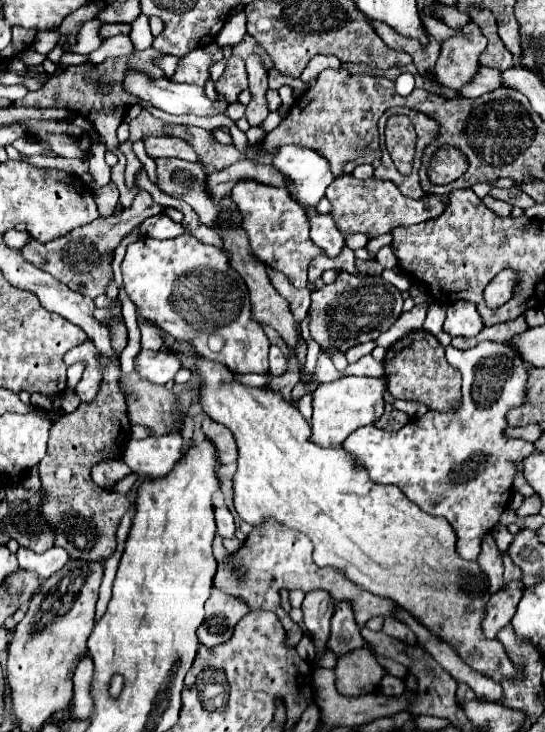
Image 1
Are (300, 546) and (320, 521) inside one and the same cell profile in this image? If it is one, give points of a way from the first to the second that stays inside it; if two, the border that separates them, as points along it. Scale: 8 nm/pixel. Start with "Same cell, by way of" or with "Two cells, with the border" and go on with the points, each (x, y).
Two cells, with the border (272, 519), (274, 519), (278, 524), (285, 526), (286, 528), (305, 534), (313, 544), (314, 562), (319, 567), (330, 567), (331, 569), (333, 569)

